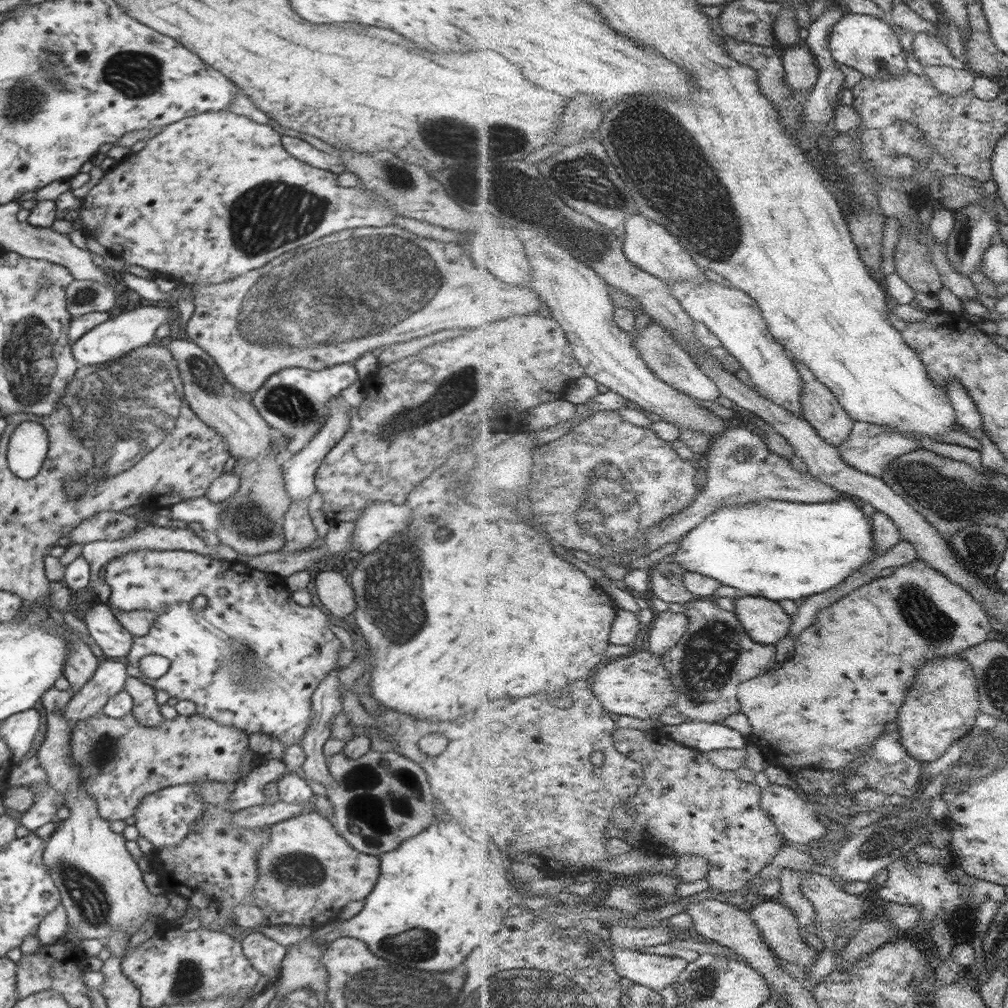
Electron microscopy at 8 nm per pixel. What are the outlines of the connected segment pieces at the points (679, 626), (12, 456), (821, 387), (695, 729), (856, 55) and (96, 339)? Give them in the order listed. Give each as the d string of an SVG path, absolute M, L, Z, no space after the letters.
M666 611L658 615L649 627L647 640L650 650L664 656L684 638L691 625L690 615L686 612Z
M24 420L14 429L8 440L8 468L16 477L32 480L41 471L47 446L47 430L43 425Z
M795 359L804 378L802 404L805 418L833 445L841 447L851 437L855 420L838 395L818 379L805 362Z
M692 721L666 725L664 731L677 742L706 753L726 748L747 749L750 744L743 732L735 730L731 724Z
M852 13L847 14L833 30L831 47L838 62L846 64L864 74L865 77L890 80L909 73L909 62L900 42L897 27L874 15Z
M141 306L130 312L122 311L112 315L110 319L92 330L89 330L84 336L78 338L76 342L71 343L71 351L74 358L81 367L90 367L114 358L120 358L141 346L146 346L156 339L155 332L159 326L171 322L174 318L175 310L172 308L157 308L156 306Z

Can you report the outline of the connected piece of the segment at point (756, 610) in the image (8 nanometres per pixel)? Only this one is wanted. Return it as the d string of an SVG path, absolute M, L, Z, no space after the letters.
M741 594L736 611L754 640L767 645L778 644L791 634L795 621L780 602L766 597Z

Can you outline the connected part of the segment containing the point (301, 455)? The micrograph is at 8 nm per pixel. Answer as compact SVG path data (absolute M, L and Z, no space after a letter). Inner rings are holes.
M338 395L329 401L330 416L327 421L319 428L319 431L311 438L311 441L301 451L294 453L293 456L282 465L282 478L285 484L287 495L290 497L291 504L309 498L315 492L315 472L318 470L324 457L336 446L336 442L342 438L342 434L348 430L349 410L352 409Z

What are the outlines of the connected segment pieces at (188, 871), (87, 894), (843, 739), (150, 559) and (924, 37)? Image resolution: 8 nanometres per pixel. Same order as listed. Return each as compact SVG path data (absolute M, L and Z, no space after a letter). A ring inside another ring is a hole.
M204 781L203 786L204 792L200 792L200 794L208 802L206 812L193 822L190 832L178 847L155 849L154 871L160 875L162 881L160 885L166 890L166 893L176 893L185 898L188 904L198 909L202 927L225 932L241 942L246 936L246 934L242 935L242 929L245 930L246 928L242 928L234 922L231 912L239 904L253 904L251 892L258 878L256 844L260 844L261 847L268 844L269 832L267 832L267 828L269 825L261 826L260 829L235 828L231 824L231 818L238 810L232 811L229 809L229 796L236 790L236 783Z
M61 710L48 712L47 716L46 740L42 742L36 758L45 774L48 775L50 787L65 796L65 806L71 812L68 818L56 826L48 838L46 852L42 856L44 866L49 868L50 876L60 891L61 902L66 908L68 931L64 938L68 944L80 946L82 939L106 940L111 930L116 927L122 927L128 936L132 936L148 918L156 922L163 920L163 912L169 905L169 900L165 894L152 895L148 891L148 887L144 885L142 871L138 869L138 863L126 849L126 838L110 829L110 821L99 815L95 800L82 790L80 776L78 776L79 766L75 765L75 762L70 758L70 739L72 739L73 730L70 730L70 726L66 724L68 720L64 718Z
M918 558L914 562L893 571L889 577L882 577L866 584L839 600L836 604L825 608L818 617L816 624L804 630L796 641L796 653L784 662L784 667L774 668L772 671L753 678L751 681L741 684L739 697L742 701L743 714L746 714L754 728L753 738L761 748L764 755L771 763L787 766L793 770L794 775L803 768L843 770L852 766L854 760L862 756L860 751L872 751L872 745L876 745L878 738L888 731L888 727L899 723L902 707L908 700L911 688L918 682L922 667L933 658L942 656L954 656L972 646L981 645L990 634L990 621L988 613L981 602L964 590L958 583L952 582L941 571L931 567L929 563Z
M144 549L127 552L118 558L113 558L105 565L104 580L111 588L111 595L107 602L110 608L119 608L124 611L149 610L157 614L152 628L146 636L133 636L131 651L126 656L128 660L127 676L134 676L144 684L152 685L155 690L165 690L171 697L177 698L179 701L192 701L196 706L197 714L206 720L218 722L226 727L237 727L244 730L247 735L268 734L268 736L279 740L284 746L302 744L302 738L304 738L306 730L310 728L312 716L314 716L312 715L311 704L312 688L316 688L322 679L326 678L327 673L336 668L338 662L343 658L340 654L342 643L330 629L332 624L339 622L338 620L326 615L312 603L310 606L300 606L292 598L286 581L280 575L252 569L251 566L240 561L214 559L198 554L196 551ZM200 594L206 596L208 604L204 609L194 611L191 609L190 603ZM218 632L226 634L228 638L234 634L234 638L238 638L238 642L250 646L252 652L256 652L256 654L280 654L280 658L298 658L298 662L292 664L292 668L288 668L288 672L286 672L292 676L284 678L282 684L286 684L284 686L286 690L292 688L292 690L288 690L290 696L302 700L304 710L296 710L294 708L296 700L292 700L292 698L284 700L286 704L280 710L266 710L266 708L274 706L272 704L274 697L266 696L268 692L265 689L260 692L260 688L264 688L260 680L266 682L266 678L257 678L257 682L250 684L250 674L242 676L240 682L237 682L238 688L231 693L223 680L225 671L218 666L218 654L220 652L214 650L212 642L214 636L218 638ZM149 654L159 654L170 660L170 668L163 677L151 679L146 675L140 676L140 659ZM252 686L257 686L256 707L247 706L245 697L242 706L243 690Z
M924 31L917 34L914 51L922 59L923 66L962 67L962 62L951 53L949 46L942 43L942 35L930 35L929 32Z

